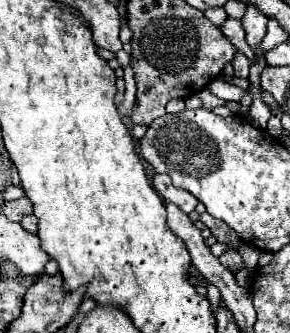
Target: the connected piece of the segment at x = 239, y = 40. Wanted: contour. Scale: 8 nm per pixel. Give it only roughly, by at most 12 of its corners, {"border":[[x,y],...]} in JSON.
{"border":[[228,18],[220,30],[254,62],[240,20]]}

